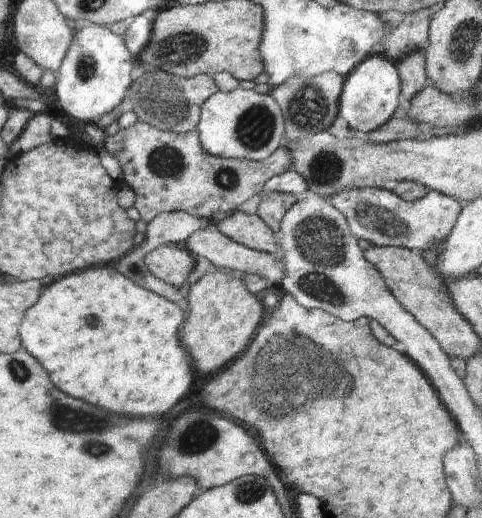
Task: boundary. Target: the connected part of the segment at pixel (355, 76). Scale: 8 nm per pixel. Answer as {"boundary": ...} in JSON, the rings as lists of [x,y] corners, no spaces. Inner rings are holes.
{"boundary":[[[375,51],[345,77],[339,100],[339,115],[346,120],[355,136],[361,133],[365,137],[393,116],[399,107],[400,91],[401,80],[394,62],[382,52]]]}

